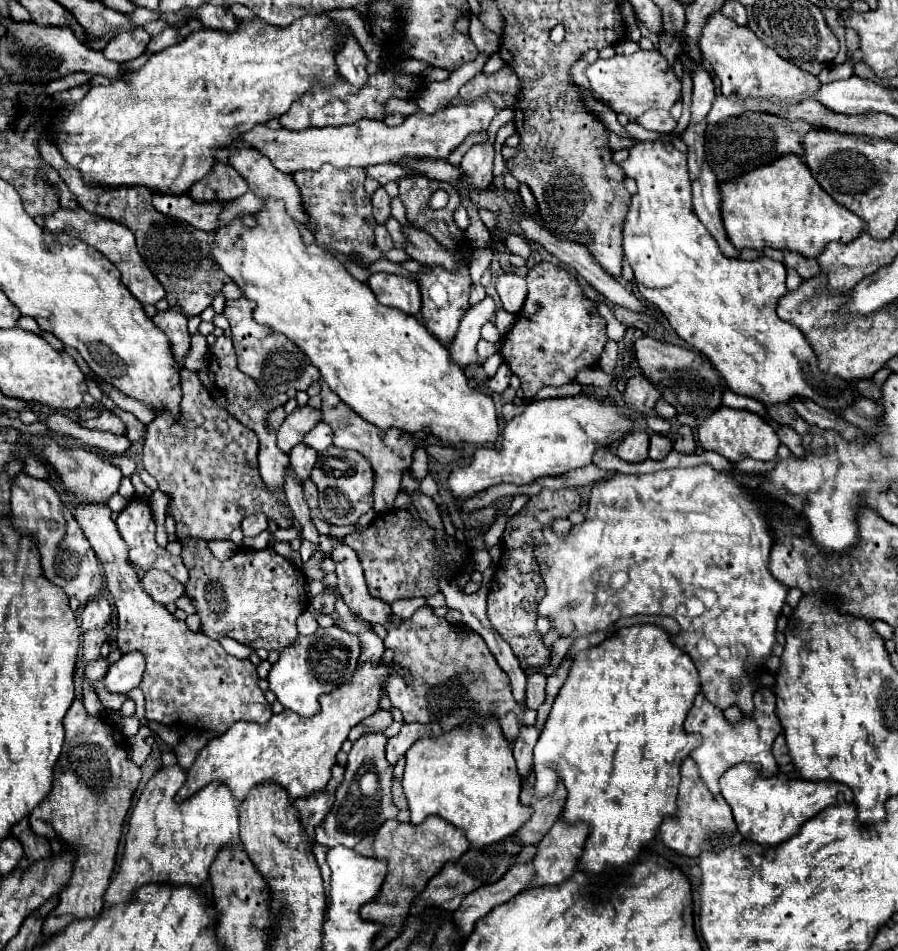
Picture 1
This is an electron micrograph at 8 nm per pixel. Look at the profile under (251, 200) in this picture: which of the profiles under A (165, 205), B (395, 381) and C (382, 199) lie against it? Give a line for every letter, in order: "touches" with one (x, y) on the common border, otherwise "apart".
A: touches (219, 214)
B: touches (261, 209)
C: apart

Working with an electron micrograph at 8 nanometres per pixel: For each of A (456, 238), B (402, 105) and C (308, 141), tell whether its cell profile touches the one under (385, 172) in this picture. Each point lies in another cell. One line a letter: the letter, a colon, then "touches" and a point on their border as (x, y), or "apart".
A: touches (406, 177)
B: apart
C: touches (380, 163)

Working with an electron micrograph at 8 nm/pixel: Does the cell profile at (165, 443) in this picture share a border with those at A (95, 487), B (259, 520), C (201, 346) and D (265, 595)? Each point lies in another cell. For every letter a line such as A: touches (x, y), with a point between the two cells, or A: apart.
A: apart
B: touches (253, 514)
C: touches (188, 369)
D: touches (193, 537)

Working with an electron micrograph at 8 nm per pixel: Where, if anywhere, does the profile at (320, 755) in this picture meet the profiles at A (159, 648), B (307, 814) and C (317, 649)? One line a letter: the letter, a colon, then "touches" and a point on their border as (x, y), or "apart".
A: touches (247, 721)
B: touches (325, 786)
C: touches (319, 698)

